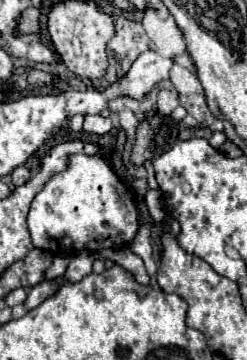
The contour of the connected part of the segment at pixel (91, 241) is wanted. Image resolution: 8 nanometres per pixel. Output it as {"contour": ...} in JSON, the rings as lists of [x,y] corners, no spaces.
{"contour":[[[74,154],[64,172],[52,176],[36,194],[28,212],[28,230],[32,244],[52,254],[70,254],[72,250],[116,248],[132,242],[140,228],[132,192],[118,180],[102,156]]]}

